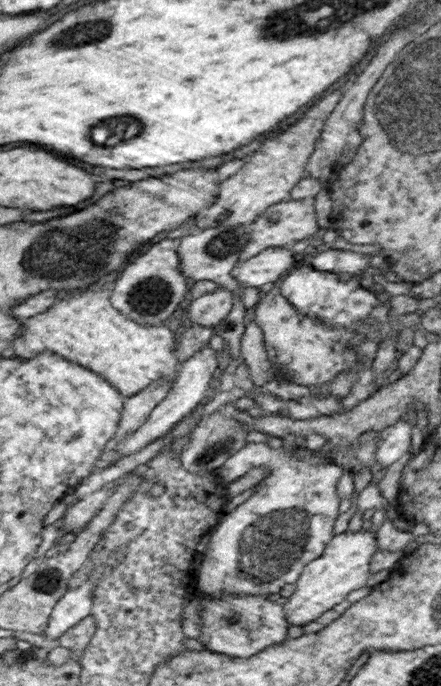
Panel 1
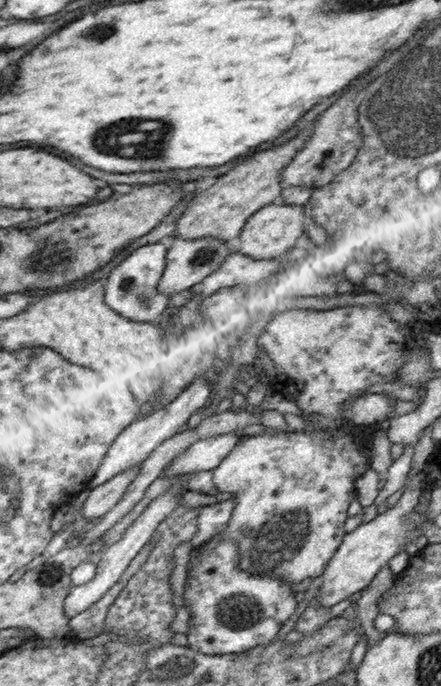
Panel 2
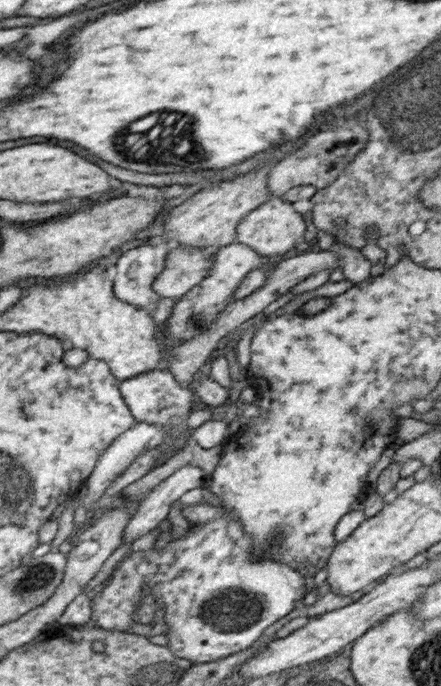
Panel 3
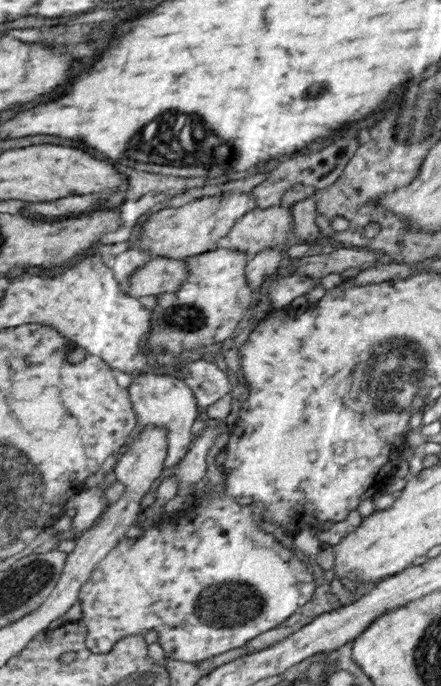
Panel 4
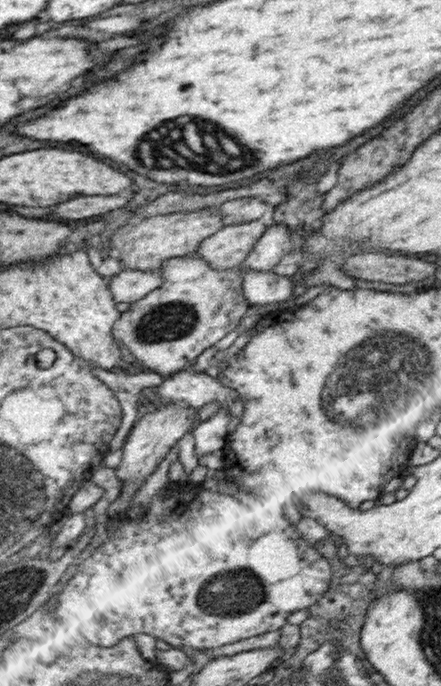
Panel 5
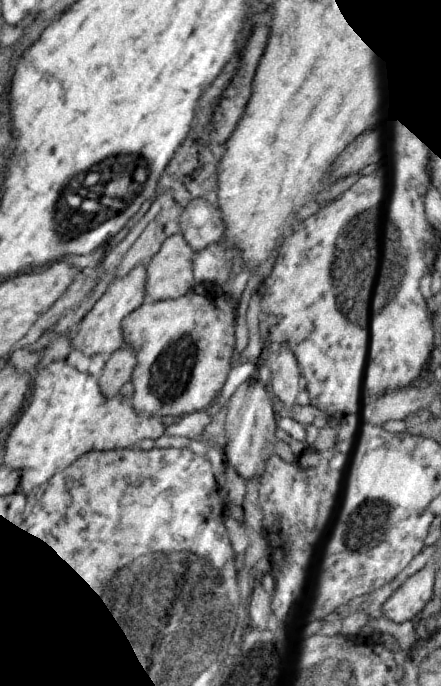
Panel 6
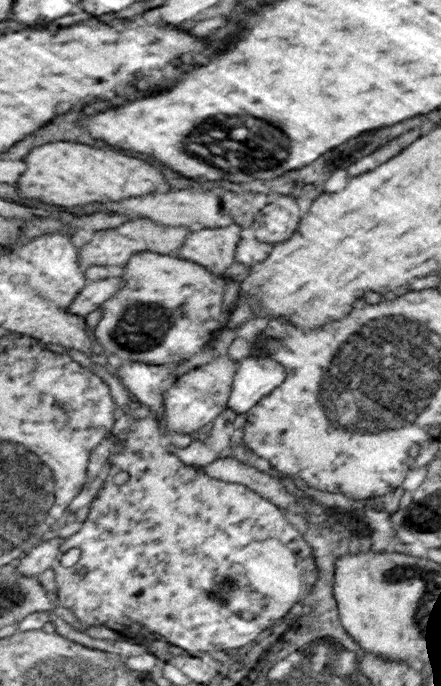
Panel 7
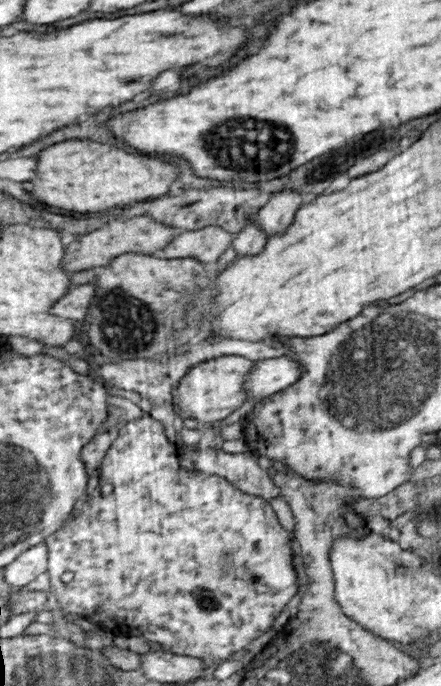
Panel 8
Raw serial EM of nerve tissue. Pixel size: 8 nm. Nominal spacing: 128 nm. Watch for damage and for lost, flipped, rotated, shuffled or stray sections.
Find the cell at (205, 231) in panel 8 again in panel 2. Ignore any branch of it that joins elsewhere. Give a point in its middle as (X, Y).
(273, 230)

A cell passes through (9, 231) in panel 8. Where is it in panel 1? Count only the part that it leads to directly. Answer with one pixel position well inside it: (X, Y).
(89, 330)

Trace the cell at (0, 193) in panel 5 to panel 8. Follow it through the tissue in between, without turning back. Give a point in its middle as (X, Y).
(80, 176)

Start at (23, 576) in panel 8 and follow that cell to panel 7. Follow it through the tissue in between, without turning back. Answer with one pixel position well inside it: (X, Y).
(37, 562)

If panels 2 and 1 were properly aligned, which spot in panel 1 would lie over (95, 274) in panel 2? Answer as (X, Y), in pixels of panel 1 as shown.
(102, 271)

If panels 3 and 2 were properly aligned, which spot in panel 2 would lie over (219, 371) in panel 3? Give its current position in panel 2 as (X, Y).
(225, 368)

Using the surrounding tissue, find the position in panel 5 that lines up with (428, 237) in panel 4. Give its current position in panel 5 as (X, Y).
(421, 241)

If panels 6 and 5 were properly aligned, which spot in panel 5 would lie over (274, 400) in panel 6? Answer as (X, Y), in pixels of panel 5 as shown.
(207, 414)

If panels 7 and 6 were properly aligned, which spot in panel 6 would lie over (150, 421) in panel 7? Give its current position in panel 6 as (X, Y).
(235, 451)

